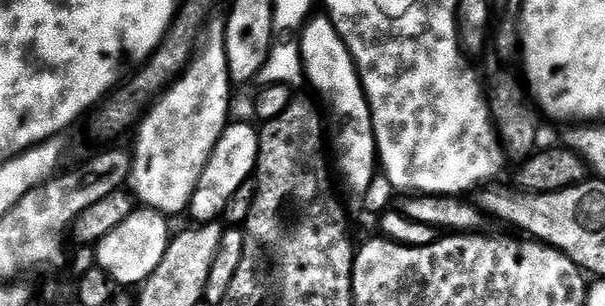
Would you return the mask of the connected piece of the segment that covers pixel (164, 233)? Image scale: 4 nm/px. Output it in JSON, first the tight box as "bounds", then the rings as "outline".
{"bounds":[96,207,172,286],"outline":[[[139,207],[128,218],[124,218],[124,222],[120,222],[120,226],[116,226],[116,230],[112,230],[112,234],[105,236],[96,246],[97,267],[105,270],[114,279],[115,285],[141,286],[145,284],[146,279],[156,270],[156,266],[160,266],[160,262],[168,250],[172,239],[170,224],[171,221],[161,212]]]}

